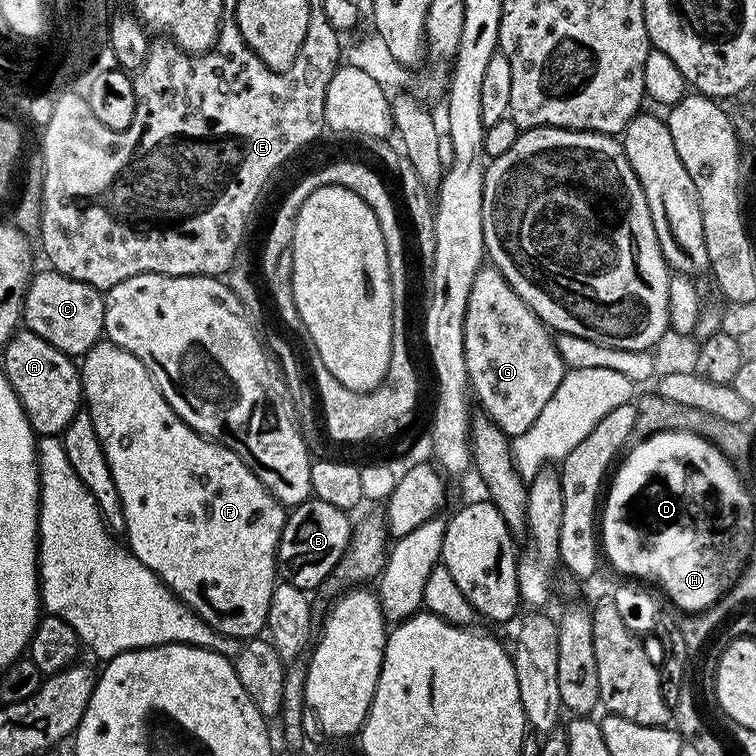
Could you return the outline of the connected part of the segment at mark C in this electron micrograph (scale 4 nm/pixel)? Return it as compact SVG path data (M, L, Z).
M55 270L47 271L37 271L29 279L24 293L23 323L27 331L38 334L38 338L46 338L50 346L62 350L67 356L81 358L92 347L93 351L104 336L105 293Z

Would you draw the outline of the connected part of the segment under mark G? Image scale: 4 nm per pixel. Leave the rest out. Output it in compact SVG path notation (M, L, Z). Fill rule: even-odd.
M484 266L474 278L473 290L466 306L464 338L470 392L474 400L476 395L477 402L484 407L481 408L483 415L489 416L509 438L526 434L526 430L534 426L534 418L542 414L546 402L554 398L554 390L558 390L566 371L553 333L528 309L526 302L522 302L499 269Z

